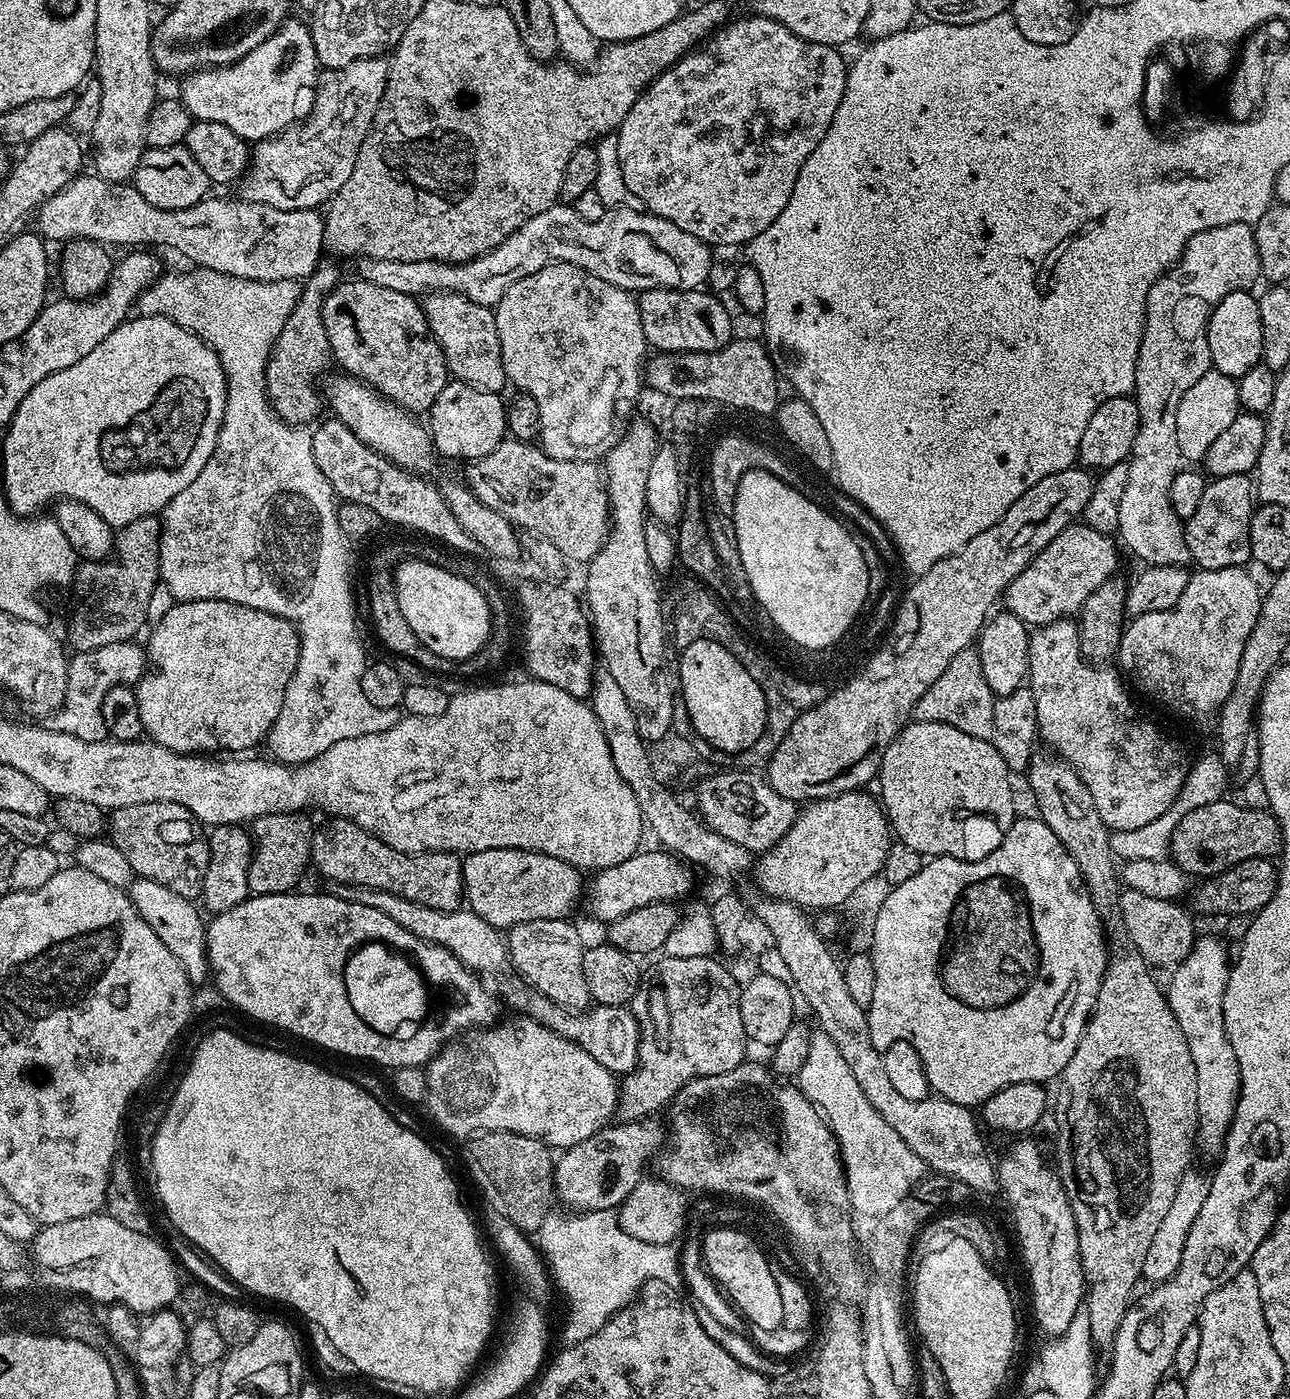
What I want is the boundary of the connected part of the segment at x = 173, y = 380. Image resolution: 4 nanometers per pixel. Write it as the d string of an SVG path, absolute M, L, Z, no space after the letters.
M141 316L128 318L109 334L104 341L99 342L86 358L74 362L66 370L58 370L50 378L42 378L26 398L22 398L22 406L14 414L14 418L6 426L8 432L4 436L4 488L2 494L8 500L9 507L18 516L27 517L41 511L43 504L51 505L63 498L77 500L89 504L113 529L119 530L143 516L157 515L174 498L174 494L182 494L198 474L202 474L202 466L214 454L214 446L218 442L218 434L222 426L222 418L226 410L226 374L222 370L222 362L218 354L208 343L189 328L178 326L168 316Z

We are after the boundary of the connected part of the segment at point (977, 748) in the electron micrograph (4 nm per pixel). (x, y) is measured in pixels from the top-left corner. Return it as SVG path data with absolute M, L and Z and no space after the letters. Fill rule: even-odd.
M912 722L892 739L882 758L878 799L899 843L918 850L925 858L949 856L955 860L981 860L998 850L1010 826L1018 819L1011 779L1002 754L998 754L991 740L970 738L970 734L938 722Z

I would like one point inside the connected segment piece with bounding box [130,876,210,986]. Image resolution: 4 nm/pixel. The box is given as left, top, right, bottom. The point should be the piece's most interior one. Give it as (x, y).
(175, 919)

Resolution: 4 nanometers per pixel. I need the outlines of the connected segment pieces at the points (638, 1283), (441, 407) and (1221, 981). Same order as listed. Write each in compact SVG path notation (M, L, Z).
M615 1211L578 1212L575 1214L553 1214L540 1228L538 1248L547 1263L551 1282L555 1291L568 1299L568 1313L564 1316L564 1344L571 1346L578 1342L586 1342L590 1334L598 1334L602 1326L615 1312L627 1308L636 1299L639 1291L651 1280L664 1280L667 1284L679 1285L682 1278L680 1258L672 1244L655 1244L642 1242L638 1238L630 1238L626 1230L622 1230L619 1215Z
M452 380L444 387L442 394L434 398L432 407L426 413L426 427L432 435L436 452L441 457L449 456L452 460L464 460L463 462L471 462L490 454L490 450L494 450L494 446L498 446L506 436L506 404L500 399L497 393L478 390L460 380Z
M1201 935L1192 946L1192 952L1175 968L1172 976L1166 980L1166 995L1168 1005L1178 1018L1178 1026L1182 1026L1182 1034L1190 1046L1190 1054L1194 1058L1194 1066L1198 1074L1198 1148L1199 1151L1219 1153L1224 1147L1224 1140L1232 1126L1236 1114L1236 1103L1240 1101L1240 1071L1238 1058L1234 1054L1234 1046L1230 1046L1230 1038L1226 1034L1226 1022L1222 1002L1226 994L1226 984L1230 971L1230 956L1228 948L1216 936Z

